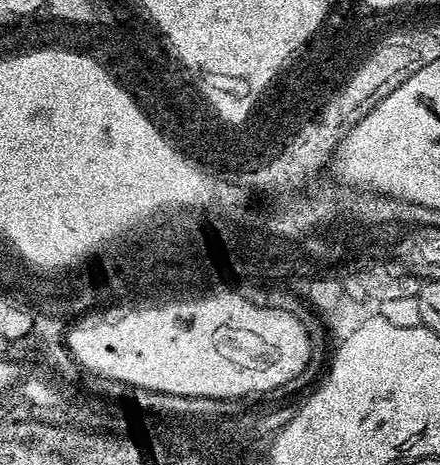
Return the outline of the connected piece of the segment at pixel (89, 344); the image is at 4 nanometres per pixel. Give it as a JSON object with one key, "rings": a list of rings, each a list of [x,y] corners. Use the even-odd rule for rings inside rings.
{"rings":[[[224,288],[221,292],[215,292],[205,298],[205,302],[181,302],[173,306],[161,306],[161,310],[136,310],[122,314],[114,312],[110,318],[101,318],[96,322],[93,318],[85,318],[82,322],[77,322],[67,332],[67,347],[73,355],[77,365],[83,368],[91,368],[93,373],[109,376],[113,384],[122,382],[125,386],[136,388],[137,390],[152,390],[155,393],[173,394],[179,397],[215,397],[232,398],[245,400],[248,394],[265,394],[269,389],[277,390],[280,386],[285,386],[288,382],[293,382],[298,377],[304,375],[307,364],[311,361],[309,354],[315,349],[314,343],[309,336],[309,330],[301,321],[298,315],[292,314],[289,310],[283,310],[279,306],[270,306],[257,302],[252,302],[249,298],[244,298],[241,294],[236,294],[233,288]]]}

